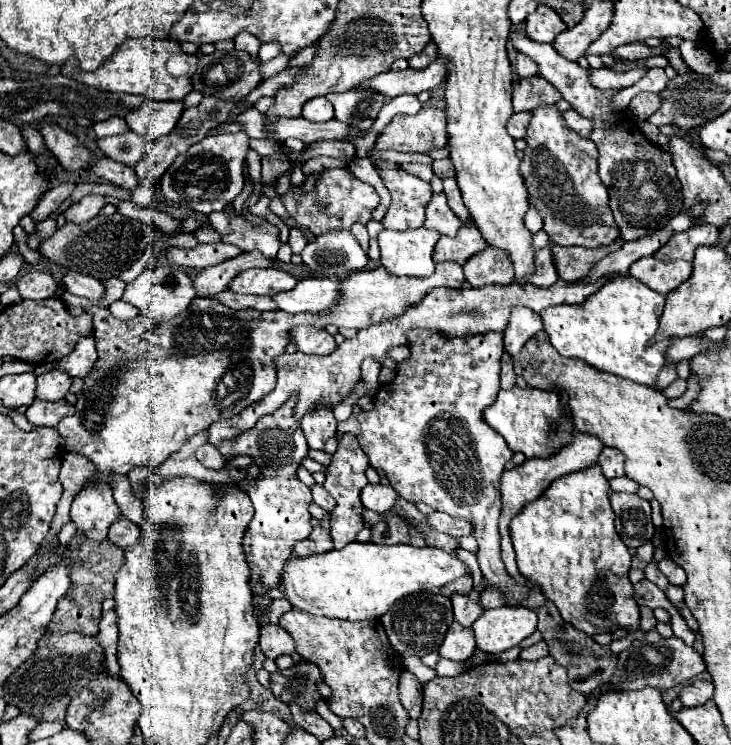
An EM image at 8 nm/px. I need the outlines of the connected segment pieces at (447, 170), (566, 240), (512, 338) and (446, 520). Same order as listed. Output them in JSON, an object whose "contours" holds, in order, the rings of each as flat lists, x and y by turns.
{"contours":[[[444,158,441,160,435,160,432,164,434,174,438,175,440,178,455,177,455,169,449,158]],[[538,106,526,134,528,148,520,164,520,172,530,192,530,202,544,218,544,230,554,244,598,248,612,244,620,230,608,206,606,186,598,176,598,150,590,138,582,138,568,128,556,106]],[[528,308,512,310,508,330,504,330,504,350,510,356,520,354,522,346,540,330,542,330,542,318,538,314,532,314,532,310]],[[432,512,428,516,428,524,438,530,438,532,444,532,444,534,450,534,454,538,458,536,468,536,472,526,468,526,468,522,464,522,462,518,452,518,448,514,442,514,442,512]]]}

